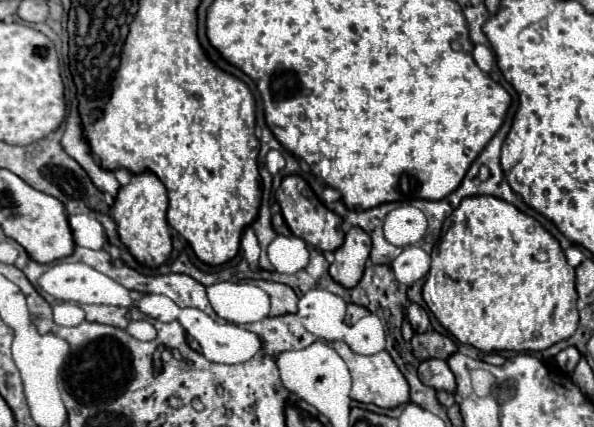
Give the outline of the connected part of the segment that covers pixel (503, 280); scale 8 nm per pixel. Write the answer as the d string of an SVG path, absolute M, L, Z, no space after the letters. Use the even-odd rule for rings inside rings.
M494 196L464 198L450 214L442 238L430 257L430 272L422 288L424 302L438 322L462 344L470 344L480 352L536 352L576 332L578 294L574 286L574 268L566 262L558 240L516 206ZM528 226L536 226L536 232L530 234ZM540 252L546 252L544 260L538 258Z

